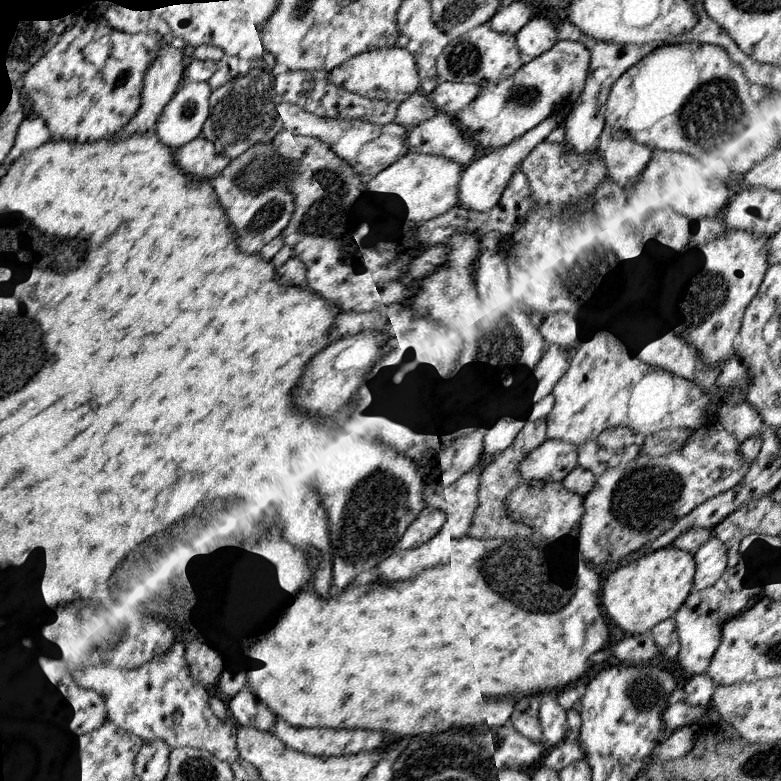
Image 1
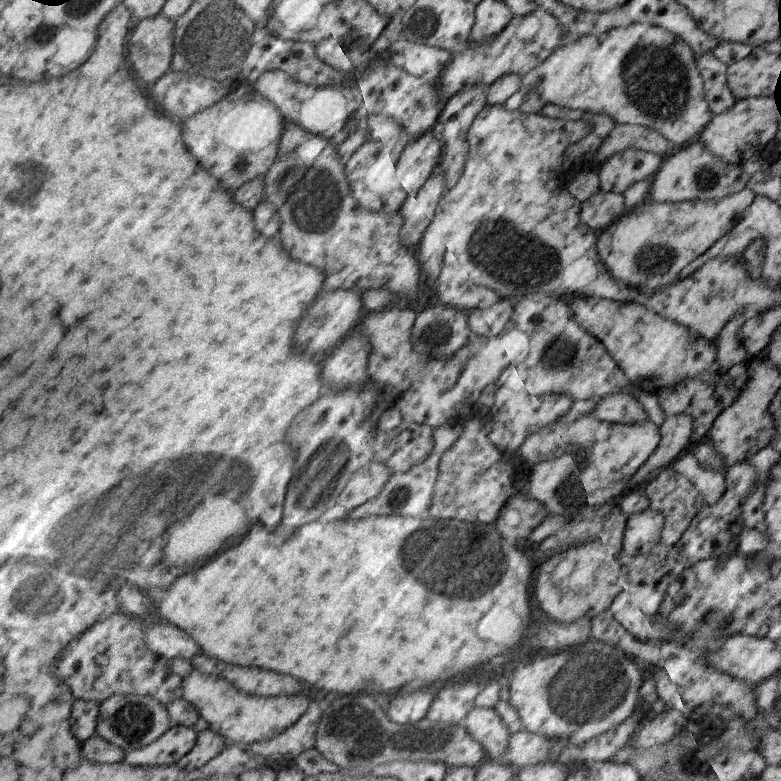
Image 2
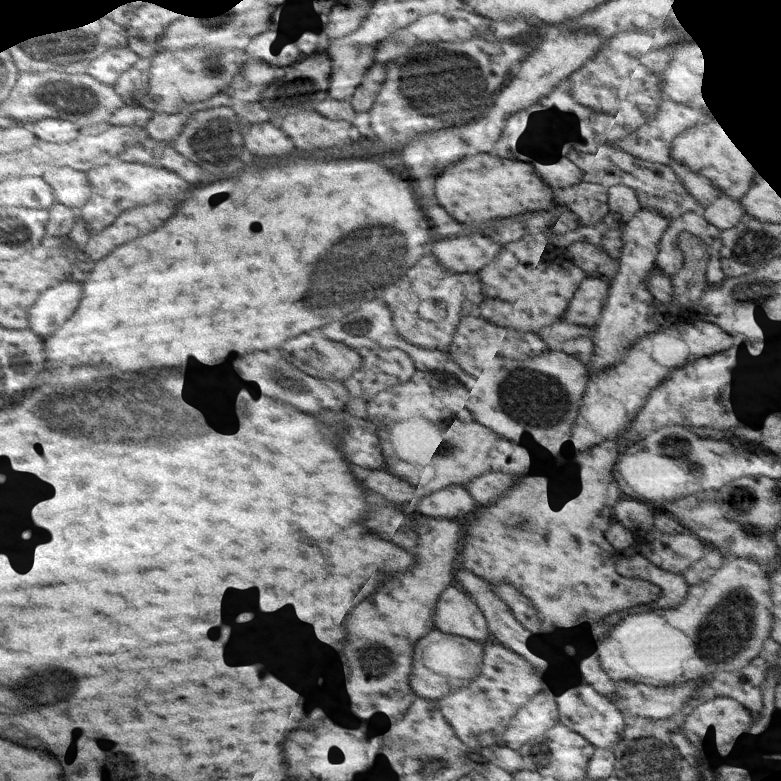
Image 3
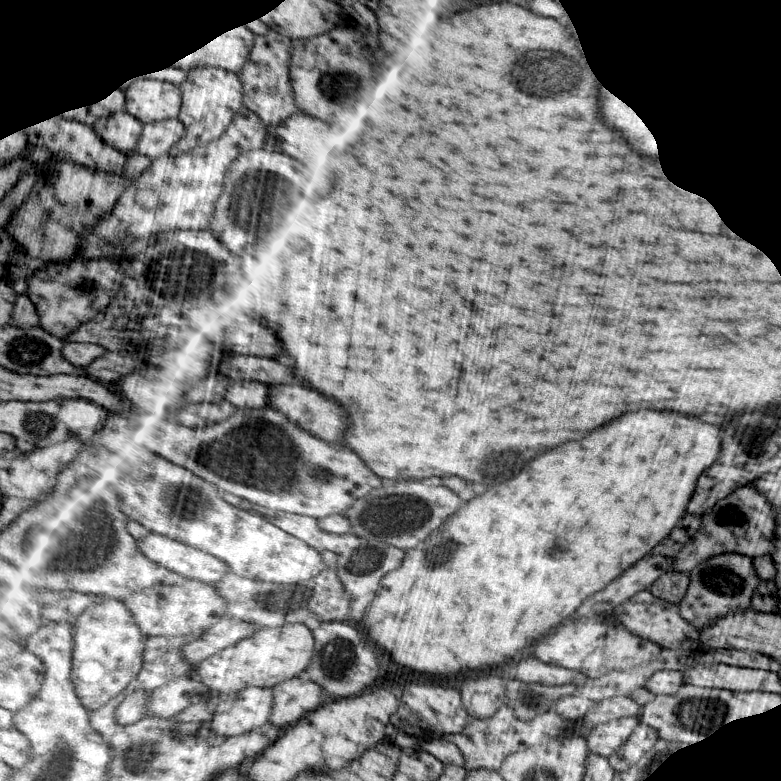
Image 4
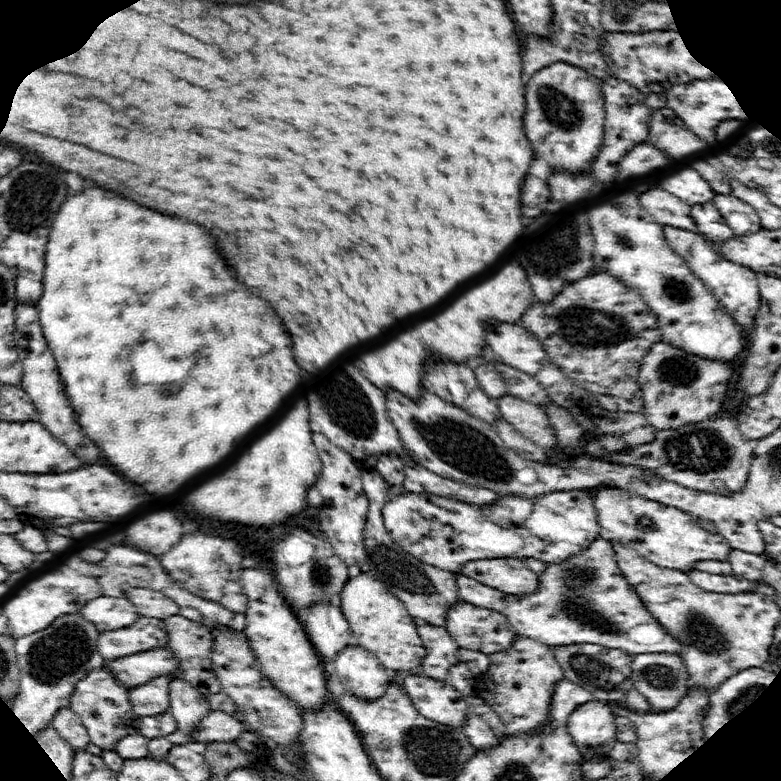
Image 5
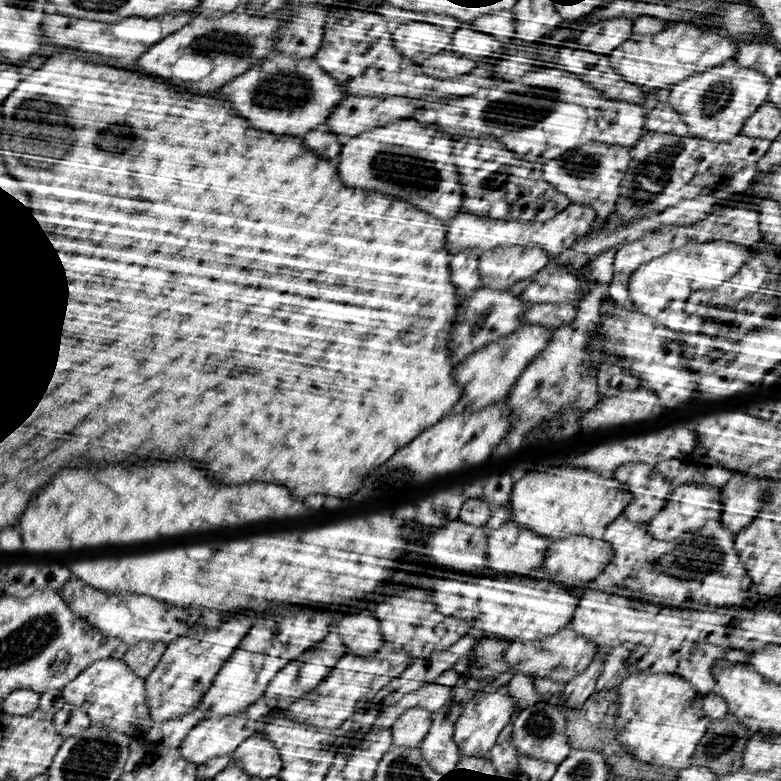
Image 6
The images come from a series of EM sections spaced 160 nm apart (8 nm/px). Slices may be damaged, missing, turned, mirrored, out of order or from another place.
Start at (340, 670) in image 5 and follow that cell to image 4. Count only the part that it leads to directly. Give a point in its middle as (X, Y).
(245, 711)

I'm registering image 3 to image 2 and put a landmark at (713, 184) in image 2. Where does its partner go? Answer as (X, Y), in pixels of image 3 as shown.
(744, 491)

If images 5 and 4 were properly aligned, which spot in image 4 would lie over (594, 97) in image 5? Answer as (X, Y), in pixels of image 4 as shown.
(301, 55)

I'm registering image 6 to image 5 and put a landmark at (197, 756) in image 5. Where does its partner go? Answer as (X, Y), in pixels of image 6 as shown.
(576, 760)

